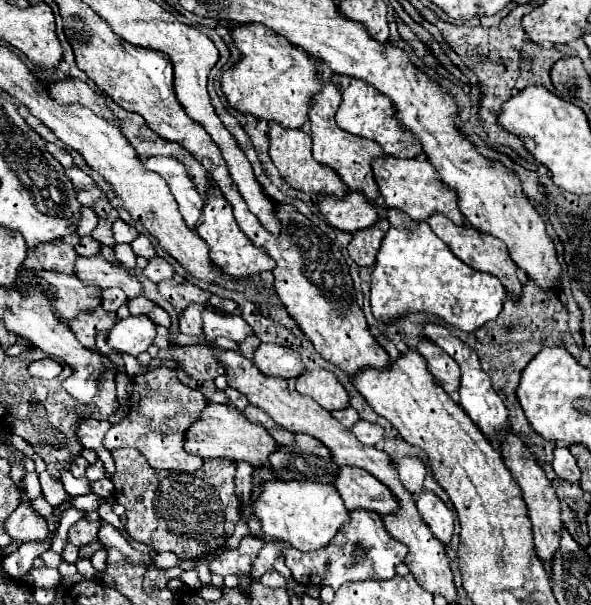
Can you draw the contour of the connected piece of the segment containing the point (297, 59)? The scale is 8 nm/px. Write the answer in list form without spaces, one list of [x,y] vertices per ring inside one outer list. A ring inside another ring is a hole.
[[[264,25],[236,27],[232,29],[232,37],[242,51],[242,59],[222,75],[222,93],[230,107],[242,115],[278,123],[286,129],[302,129],[308,121],[312,97],[322,89],[322,81],[316,79],[316,67],[308,53],[290,45],[288,39],[284,41],[284,37],[278,37]]]

